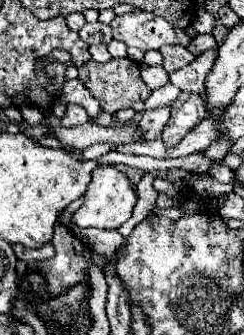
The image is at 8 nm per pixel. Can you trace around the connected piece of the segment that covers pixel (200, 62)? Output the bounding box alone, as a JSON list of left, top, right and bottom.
[169,51,217,103]

